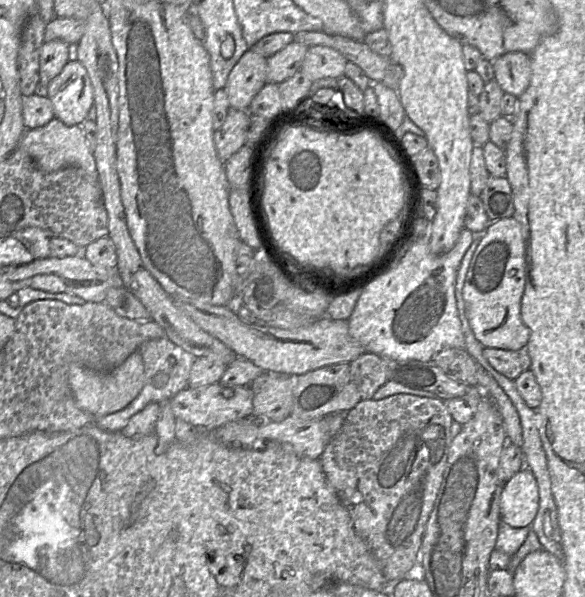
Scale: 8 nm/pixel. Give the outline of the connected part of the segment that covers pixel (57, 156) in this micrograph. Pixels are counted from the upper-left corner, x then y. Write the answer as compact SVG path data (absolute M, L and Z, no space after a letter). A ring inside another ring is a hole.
M54 117L44 126L26 129L18 148L25 150L43 172L50 173L68 166L76 166L83 169L93 179L98 179L95 159L80 125L68 126Z

